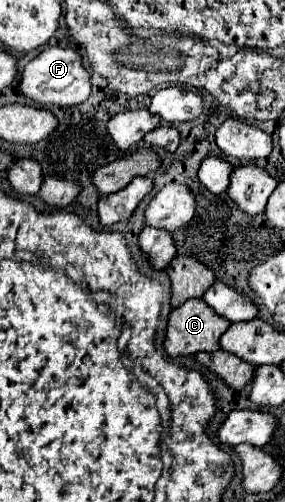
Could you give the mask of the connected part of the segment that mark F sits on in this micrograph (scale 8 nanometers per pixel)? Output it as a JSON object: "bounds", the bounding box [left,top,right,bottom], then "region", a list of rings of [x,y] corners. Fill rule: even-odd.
{"bounds":[20,47,90,107],"region":[[[46,47],[24,67],[20,81],[20,91],[40,107],[72,107],[84,103],[90,87],[90,73],[82,65],[82,55],[72,47]]]}

